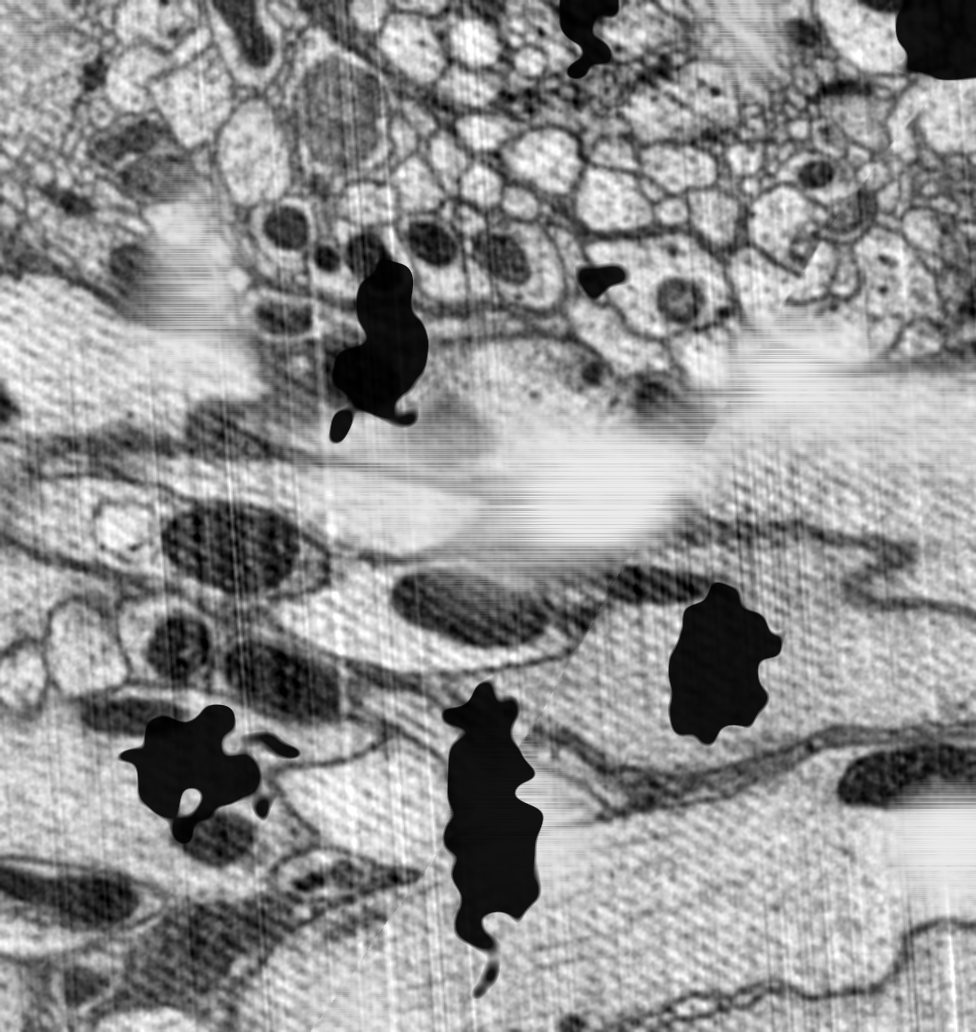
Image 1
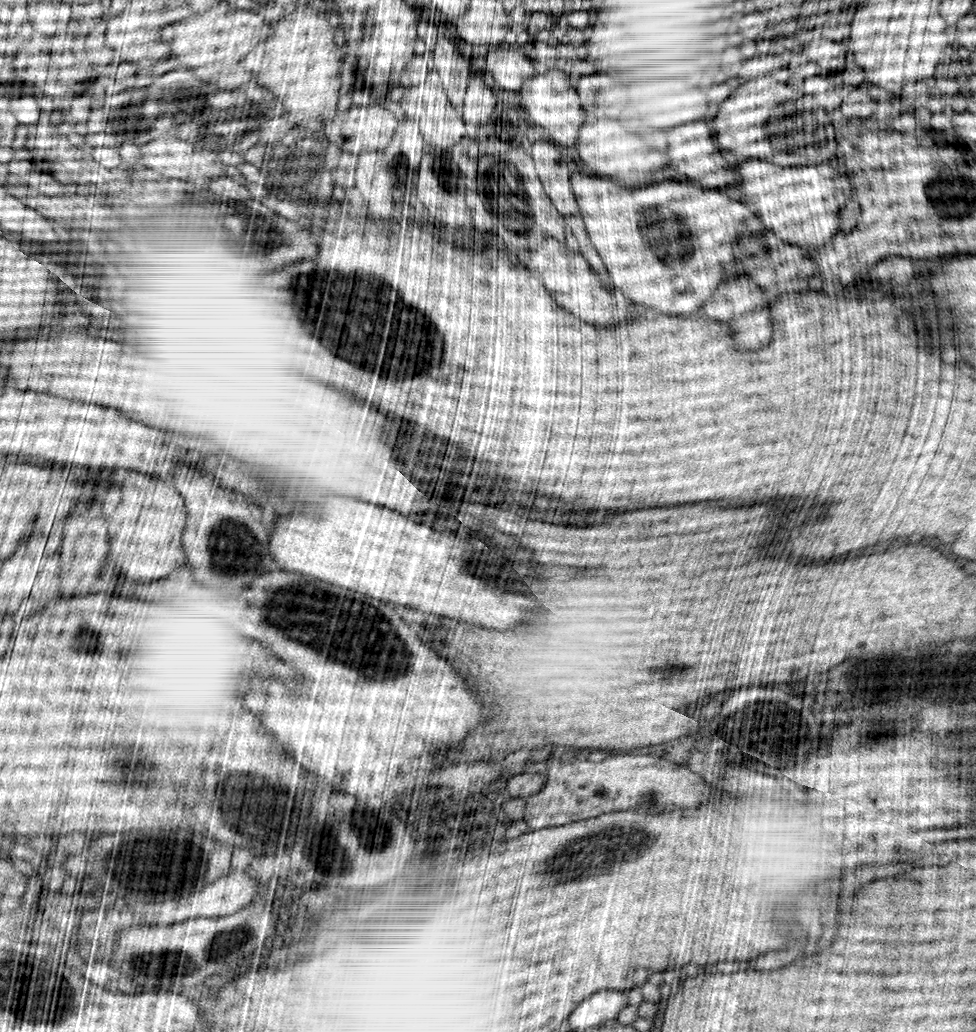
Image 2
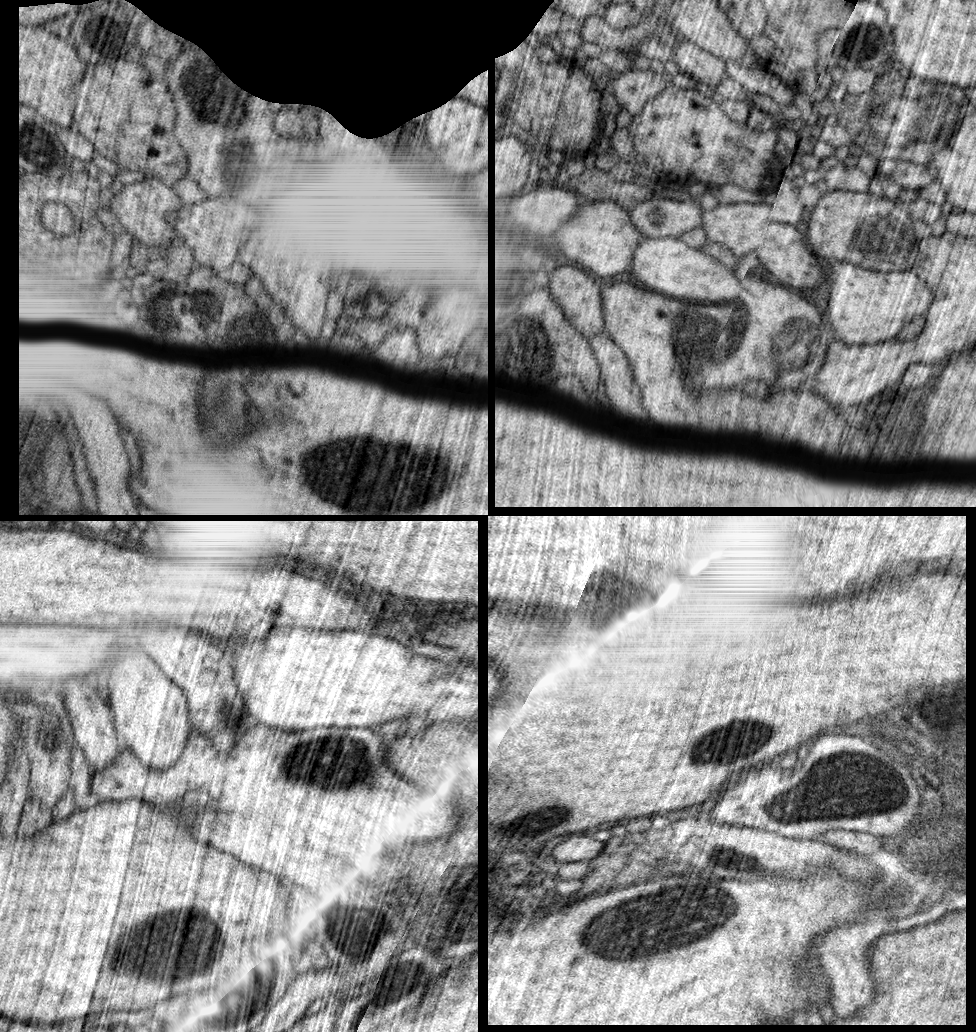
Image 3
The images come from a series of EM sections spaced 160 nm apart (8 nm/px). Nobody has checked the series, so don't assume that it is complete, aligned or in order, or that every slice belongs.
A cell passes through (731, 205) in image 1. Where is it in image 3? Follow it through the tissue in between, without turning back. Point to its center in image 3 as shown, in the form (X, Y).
(780, 247)

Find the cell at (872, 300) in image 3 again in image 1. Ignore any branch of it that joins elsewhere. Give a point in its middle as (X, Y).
(773, 302)

